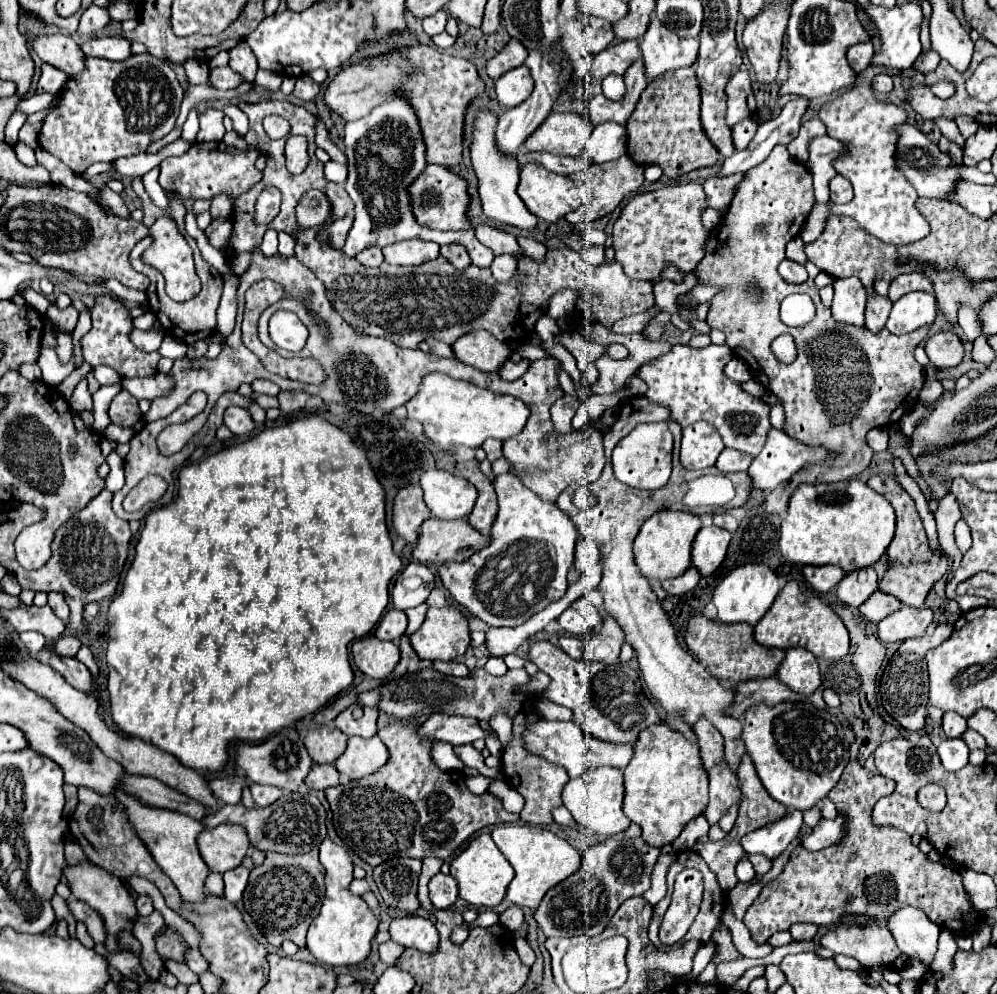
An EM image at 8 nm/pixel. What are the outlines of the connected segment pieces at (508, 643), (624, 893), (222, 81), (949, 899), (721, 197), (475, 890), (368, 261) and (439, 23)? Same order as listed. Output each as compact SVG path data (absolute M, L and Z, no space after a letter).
M581 576L576 583L569 584L566 595L560 601L550 603L544 611L536 613L536 617L530 617L522 625L508 629L508 627L490 627L486 629L486 647L490 655L504 657L508 653L514 653L518 645L528 641L538 631L544 631L550 621L554 621L560 613L563 613L572 601L582 597L586 592L587 577Z
M610 837L582 851L582 865L576 873L552 887L534 913L536 923L546 937L574 937L590 931L590 937L600 935L618 907L650 887L650 873L660 855L660 849L650 847L642 837Z
M220 67L220 69L212 69L210 71L210 81L216 89L228 91L228 89L236 89L244 83L244 77L238 75L236 71L232 71L230 67Z
M856 743L850 745L850 755L848 767L828 794L837 810L847 817L842 843L816 853L810 853L804 847L792 851L782 873L768 881L756 901L746 909L742 921L750 929L752 939L760 945L776 931L790 929L792 923L830 925L846 913L886 919L892 911L898 911L904 905L920 907L932 923L956 935L966 935L970 929L978 929L980 917L968 901L962 875L942 863L928 861L904 831L876 827L872 823L872 807L878 799L894 791L894 781L864 769L856 759Z
M718 173L710 175L704 181L704 191L708 195L710 207L714 207L716 211L724 209L728 201L732 201L732 191L742 181L742 177L744 175L722 175L722 177L718 177Z
M478 835L468 843L468 847L458 857L452 859L450 875L458 881L460 897L466 903L476 907L494 907L504 899L508 883L514 877L514 869L502 855L502 851L496 847L490 835Z
M368 247L364 251L360 251L356 255L356 259L364 265L364 267L380 267L380 263L384 261L382 259L382 251L378 247Z
M438 11L434 13L432 17L426 17L422 19L422 29L426 35L438 35L444 31L446 27L446 19L448 19L448 13L446 11Z

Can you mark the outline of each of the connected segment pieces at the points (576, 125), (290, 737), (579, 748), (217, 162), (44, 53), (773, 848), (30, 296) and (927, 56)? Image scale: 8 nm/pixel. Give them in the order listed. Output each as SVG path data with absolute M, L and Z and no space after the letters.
M550 113L548 119L526 139L528 151L548 151L578 157L584 153L586 139L594 125L578 113Z
M294 727L282 729L280 733L270 735L266 741L258 743L258 745L238 743L234 747L234 751L236 751L236 763L246 771L248 781L262 783L262 785L276 785L276 787L288 789L288 791L298 791L298 787L302 785L304 777L308 775L308 771L312 767L312 759Z
M538 719L536 723L530 723L522 731L522 743L524 743L524 749L528 753L538 755L548 763L556 763L556 765L564 767L570 777L580 777L586 769L590 769L590 757L588 757L584 735L580 731L580 727L576 727L576 723L572 723L572 721L544 721L544 719Z
M222 141L212 143L194 143L184 155L180 157L168 157L160 163L160 185L168 191L176 191L184 199L212 199L220 193L228 193L234 199L248 191L254 183L262 179L262 171L254 167L254 161L258 159L256 149L236 149L228 147Z
M24 33L24 37L32 43L34 51L38 53L38 57L44 63L54 65L68 75L82 71L86 57L72 37L68 37L64 33L48 33L48 35L46 33L42 33L42 35Z
M792 809L782 819L764 825L752 833L746 833L740 839L740 845L744 851L748 851L748 855L762 853L768 859L776 859L798 835L800 827L802 827L802 811Z
M26 288L23 292L23 297L27 305L34 307L41 315L46 314L50 303L45 296L31 288Z
M928 49L928 51L922 51L920 59L914 63L912 69L928 73L928 71L934 71L938 67L938 63L940 63L940 55L934 49Z

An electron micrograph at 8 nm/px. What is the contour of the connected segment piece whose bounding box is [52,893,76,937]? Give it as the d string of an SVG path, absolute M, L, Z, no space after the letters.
M54 893L54 897L52 897L52 909L54 909L54 913L56 913L56 919L64 919L64 921L68 923L70 935L76 937L76 919L72 917L66 901L64 901L60 895L56 895L56 893Z

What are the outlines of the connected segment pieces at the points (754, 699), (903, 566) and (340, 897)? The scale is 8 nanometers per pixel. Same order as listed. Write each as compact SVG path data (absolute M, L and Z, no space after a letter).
M770 677L770 679L752 679L752 681L744 681L744 683L738 683L734 687L736 691L736 697L732 701L732 705L728 707L726 715L734 717L734 719L740 719L742 713L752 707L752 705L758 705L758 703L768 703L768 705L776 705L776 703L782 703L782 701L810 701L814 703L816 707L826 707L824 699L822 699L822 687L814 693L814 697L802 697L802 695L796 695L794 691L788 691L788 687L784 687L776 677Z
M876 473L874 477L868 479L868 485L874 491L878 491L880 495L884 495L896 511L896 535L894 535L894 539L892 539L888 551L886 551L890 567L888 567L886 575L878 581L878 589L888 593L888 595L894 595L904 605L922 607L928 591L946 575L949 568L948 559L944 555L932 553L932 549L928 547L928 539L926 539L926 533L924 533L922 519L916 511L916 505L912 501L912 497L894 481L892 473Z
M330 839L320 845L320 863L326 869L326 899L320 913L312 921L306 937L306 949L316 957L316 963L328 967L358 965L370 953L370 941L376 935L378 919L364 903L362 897L350 893L352 881L352 859L350 855Z

